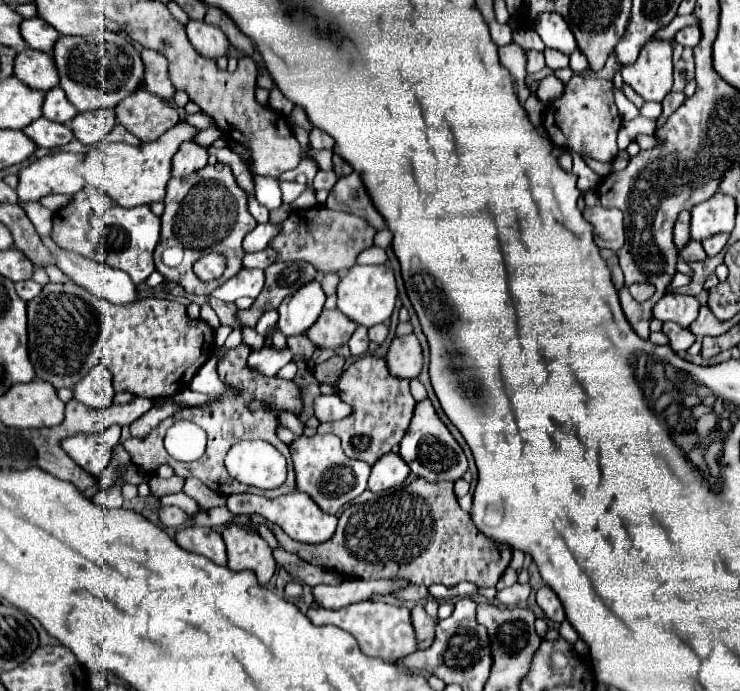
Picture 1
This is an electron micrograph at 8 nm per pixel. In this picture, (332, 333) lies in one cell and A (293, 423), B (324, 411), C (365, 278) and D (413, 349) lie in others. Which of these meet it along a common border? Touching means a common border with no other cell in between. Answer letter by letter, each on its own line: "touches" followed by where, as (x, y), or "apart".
A: apart
B: apart
C: touches (347, 316)
D: apart

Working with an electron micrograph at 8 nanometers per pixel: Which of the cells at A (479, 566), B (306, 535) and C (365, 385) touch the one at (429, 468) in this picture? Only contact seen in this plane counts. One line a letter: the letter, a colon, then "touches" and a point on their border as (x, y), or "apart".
A: touches (435, 481)
B: apart
C: touches (408, 425)

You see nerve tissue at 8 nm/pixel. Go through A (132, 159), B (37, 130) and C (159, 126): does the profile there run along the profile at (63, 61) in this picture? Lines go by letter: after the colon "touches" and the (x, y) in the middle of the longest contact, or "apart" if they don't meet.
A: apart
B: apart
C: touches (127, 96)

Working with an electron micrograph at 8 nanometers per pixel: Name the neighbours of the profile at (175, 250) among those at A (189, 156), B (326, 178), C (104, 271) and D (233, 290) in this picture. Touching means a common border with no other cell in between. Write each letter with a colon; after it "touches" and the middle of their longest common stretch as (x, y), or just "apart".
A: touches (190, 173)
B: apart
C: apart
D: touches (224, 282)

